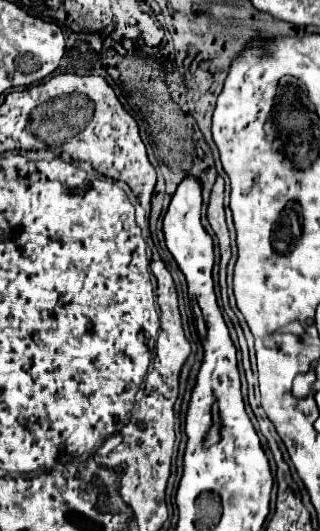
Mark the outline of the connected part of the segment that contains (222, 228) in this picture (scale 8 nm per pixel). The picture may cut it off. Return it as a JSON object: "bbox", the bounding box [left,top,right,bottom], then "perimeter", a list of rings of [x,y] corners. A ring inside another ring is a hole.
{"bbox":[207,177,231,287],"perimeter":[[[217,177],[213,191],[211,191],[211,201],[207,207],[207,219],[215,231],[215,235],[219,237],[219,249],[221,249],[221,265],[219,265],[219,283],[221,287],[225,287],[225,271],[227,271],[227,263],[231,259],[231,239],[229,239],[229,231],[225,225],[225,207],[223,207],[223,177]]]}

